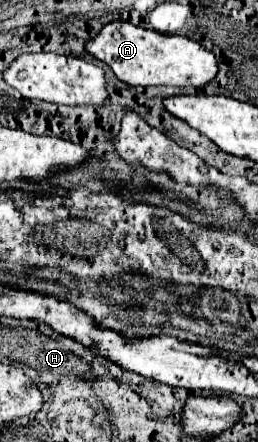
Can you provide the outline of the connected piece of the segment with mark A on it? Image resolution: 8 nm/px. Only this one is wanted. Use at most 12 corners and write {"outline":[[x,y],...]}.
{"outline":[[107,23],[87,53],[135,87],[201,89],[213,51],[183,35]]}

